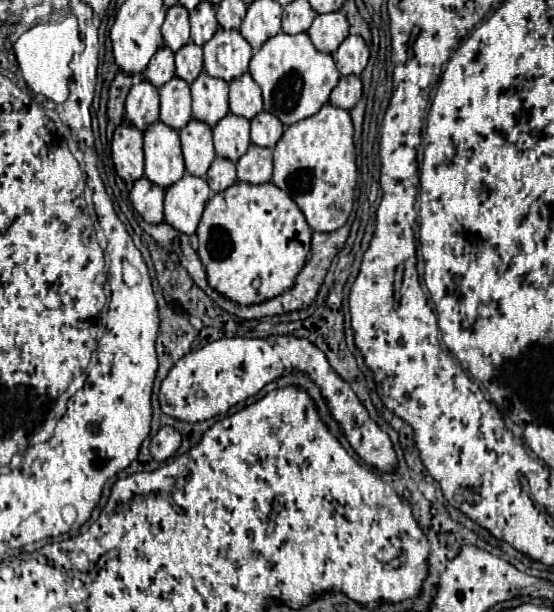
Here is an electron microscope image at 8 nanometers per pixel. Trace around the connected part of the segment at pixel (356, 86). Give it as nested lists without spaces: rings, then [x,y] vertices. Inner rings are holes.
[[[341,76],[339,84],[333,88],[329,102],[343,110],[351,110],[361,100],[361,80],[359,76]]]

